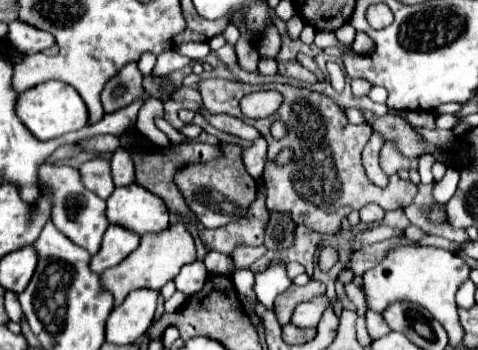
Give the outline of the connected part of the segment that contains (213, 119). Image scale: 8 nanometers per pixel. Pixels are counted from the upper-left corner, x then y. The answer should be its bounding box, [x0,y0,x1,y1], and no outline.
[197,108,259,140]

